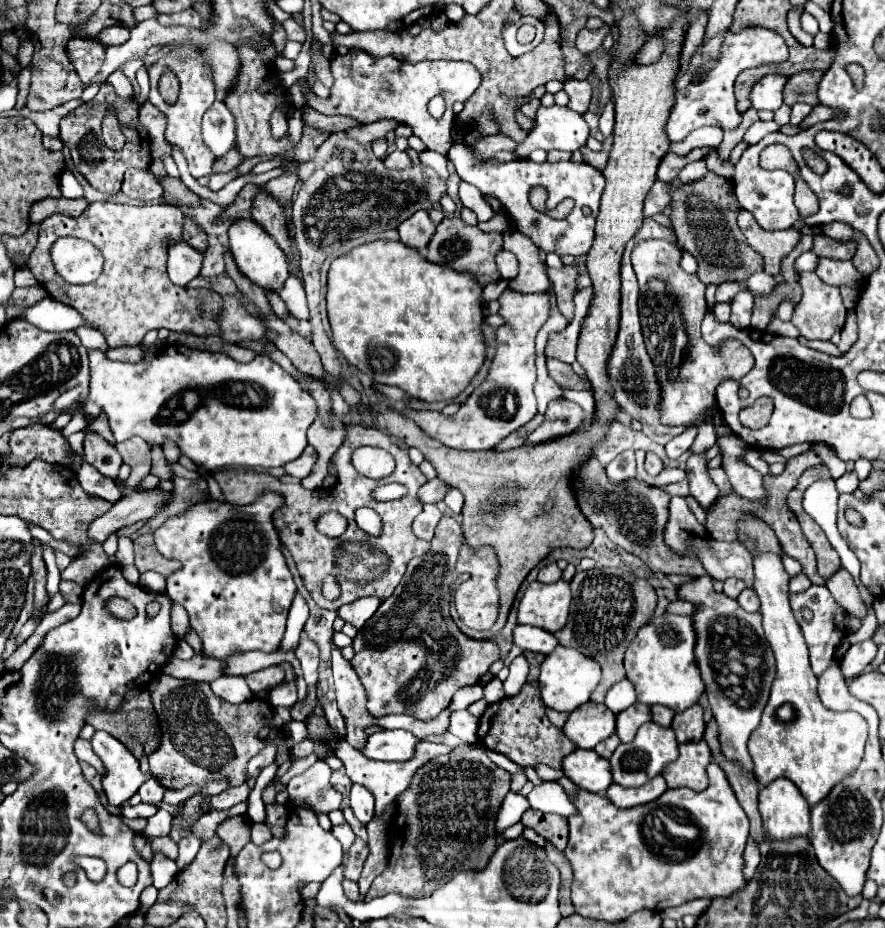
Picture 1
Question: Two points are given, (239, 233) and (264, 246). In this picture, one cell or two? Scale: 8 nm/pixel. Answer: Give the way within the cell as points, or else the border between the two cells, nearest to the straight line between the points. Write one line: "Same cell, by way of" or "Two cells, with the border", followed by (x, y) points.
Same cell, by way of (249, 244)

